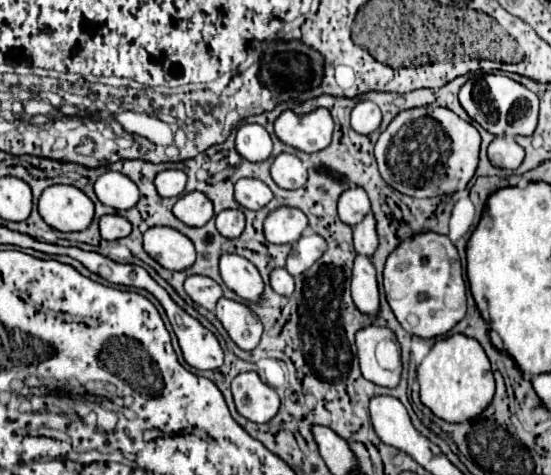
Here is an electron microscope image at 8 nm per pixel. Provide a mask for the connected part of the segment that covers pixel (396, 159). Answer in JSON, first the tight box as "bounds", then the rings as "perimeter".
{"bounds":[376,107,480,197],"perimeter":[[[414,107],[400,111],[376,141],[376,161],[382,179],[410,197],[436,197],[462,191],[474,177],[480,133],[446,107]]]}

